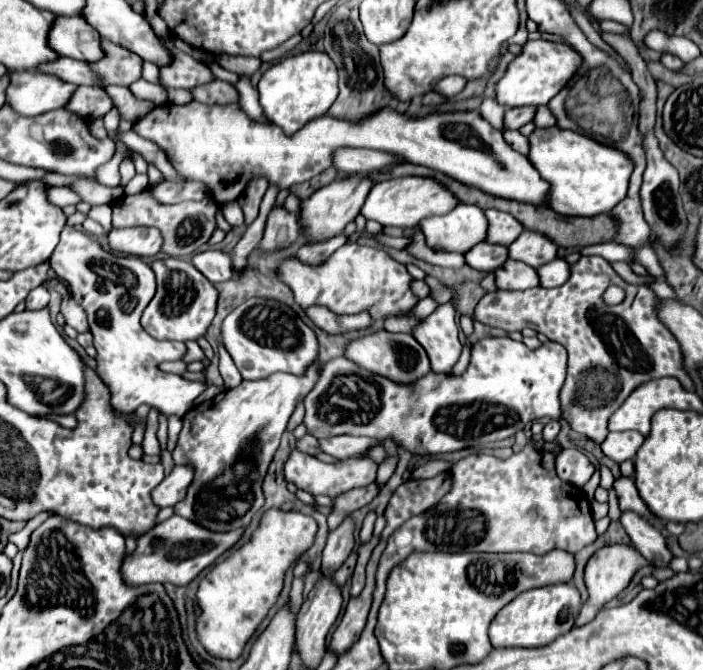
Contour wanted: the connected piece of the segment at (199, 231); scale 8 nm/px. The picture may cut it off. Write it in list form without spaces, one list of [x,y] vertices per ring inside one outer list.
[[[148,191],[122,197],[114,205],[114,217],[112,227],[124,229],[124,227],[156,227],[162,233],[162,251],[170,257],[188,257],[194,251],[198,251],[202,245],[208,243],[210,235],[216,229],[216,213],[218,207],[212,203],[212,199],[202,201],[184,201],[178,205],[160,205]]]

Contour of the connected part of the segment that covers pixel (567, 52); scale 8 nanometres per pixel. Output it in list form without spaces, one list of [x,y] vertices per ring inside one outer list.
[[[528,41],[518,57],[508,65],[502,79],[496,83],[496,101],[502,107],[524,107],[524,105],[546,105],[558,91],[572,79],[576,73],[576,67],[580,67],[580,55],[572,51],[564,43],[554,41]]]

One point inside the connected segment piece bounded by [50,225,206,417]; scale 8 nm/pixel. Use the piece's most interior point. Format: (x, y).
(113, 291)

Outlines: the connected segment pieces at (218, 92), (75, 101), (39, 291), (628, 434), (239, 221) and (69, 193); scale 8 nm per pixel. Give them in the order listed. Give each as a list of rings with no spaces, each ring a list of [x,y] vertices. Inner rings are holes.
[[[212,79],[206,85],[196,85],[190,89],[192,97],[200,103],[238,103],[236,89],[230,83],[222,83],[218,79]]]
[[[78,87],[64,109],[80,115],[82,119],[98,119],[104,117],[112,105],[112,99],[102,87]]]
[[[40,285],[40,287],[36,287],[36,289],[30,291],[30,295],[28,295],[28,299],[26,299],[26,309],[30,309],[30,311],[44,309],[44,307],[48,305],[48,301],[50,301],[50,295],[48,295],[48,291]]]
[[[624,431],[624,433],[608,433],[606,441],[600,447],[606,457],[610,457],[616,463],[622,463],[626,459],[634,459],[642,443],[644,437],[638,431]]]
[[[236,201],[236,203],[226,203],[224,207],[220,207],[220,211],[224,213],[226,221],[228,221],[232,227],[244,225],[244,213],[242,213],[242,207],[240,207],[238,201]]]
[[[48,187],[46,195],[48,195],[48,201],[58,205],[58,207],[78,205],[78,201],[80,201],[80,197],[72,189],[68,189],[68,187]]]

